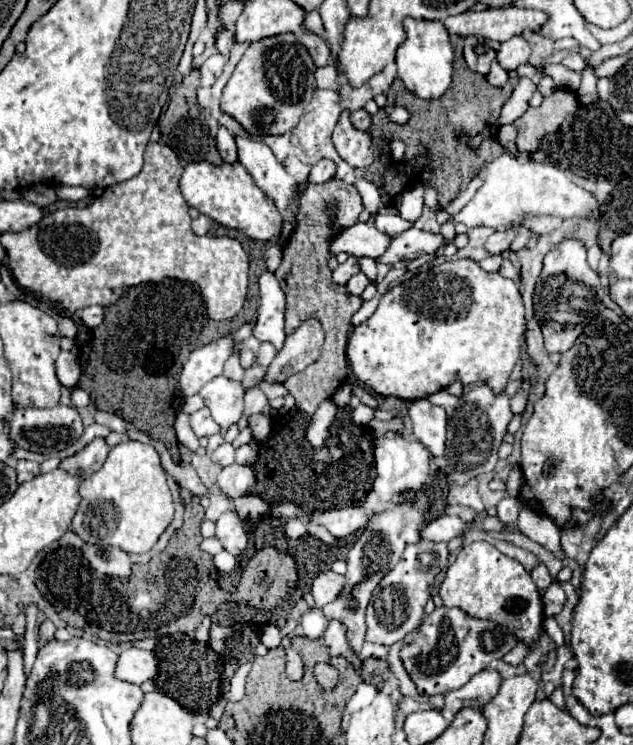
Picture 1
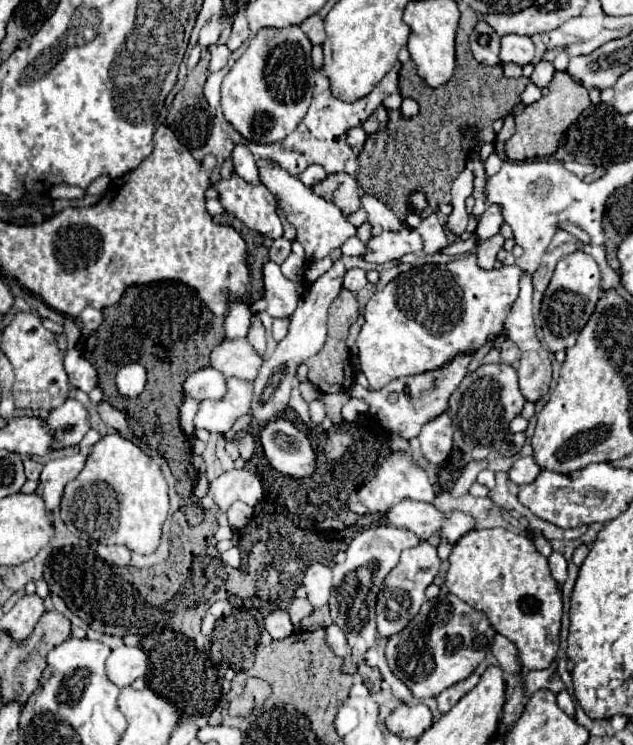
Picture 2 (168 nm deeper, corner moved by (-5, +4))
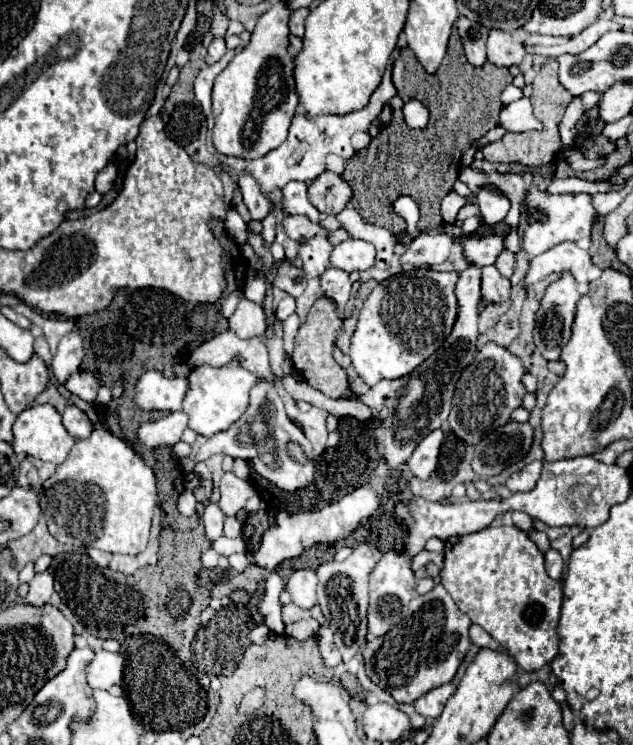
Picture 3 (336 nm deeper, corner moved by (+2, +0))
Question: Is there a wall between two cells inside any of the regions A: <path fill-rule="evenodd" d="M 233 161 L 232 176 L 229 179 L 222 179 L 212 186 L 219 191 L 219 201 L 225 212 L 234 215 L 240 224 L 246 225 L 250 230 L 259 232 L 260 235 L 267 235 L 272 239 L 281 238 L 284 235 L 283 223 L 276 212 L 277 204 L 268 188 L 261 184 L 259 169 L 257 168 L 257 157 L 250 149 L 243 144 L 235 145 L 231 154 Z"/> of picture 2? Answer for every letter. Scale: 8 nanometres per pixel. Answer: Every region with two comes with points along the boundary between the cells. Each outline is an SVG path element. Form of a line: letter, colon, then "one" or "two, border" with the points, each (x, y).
A: two, border (235, 174), (249, 183), (260, 183)

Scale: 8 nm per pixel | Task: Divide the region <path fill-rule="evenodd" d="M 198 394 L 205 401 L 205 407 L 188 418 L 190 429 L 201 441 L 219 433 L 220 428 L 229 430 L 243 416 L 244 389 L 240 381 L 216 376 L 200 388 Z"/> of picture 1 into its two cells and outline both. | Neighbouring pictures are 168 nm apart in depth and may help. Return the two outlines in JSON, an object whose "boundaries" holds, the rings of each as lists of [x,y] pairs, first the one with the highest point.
{"boundaries":[[[[216,376],[200,388],[198,394],[209,408],[211,417],[221,430],[229,430],[238,424],[243,416],[244,389],[240,381],[231,380],[226,376]]],[[[204,407],[188,415],[190,429],[201,441],[219,433],[220,426],[211,417],[209,408]]]]}

